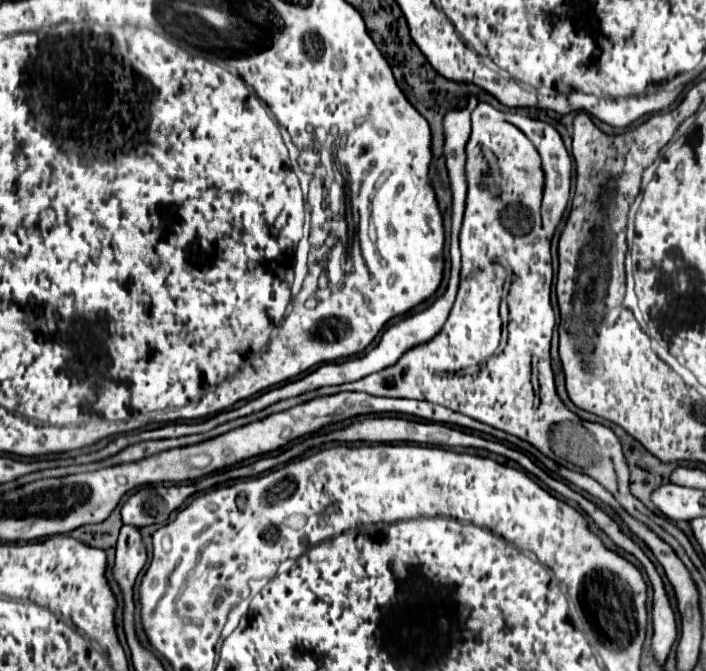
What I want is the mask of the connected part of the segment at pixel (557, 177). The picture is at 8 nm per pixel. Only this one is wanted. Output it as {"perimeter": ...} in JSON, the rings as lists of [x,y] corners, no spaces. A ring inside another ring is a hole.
{"perimeter":[[[479,101],[477,107],[471,113],[471,138],[467,142],[467,182],[469,182],[469,192],[467,192],[467,208],[465,208],[465,218],[463,218],[463,228],[461,228],[461,254],[463,254],[463,268],[461,268],[461,286],[459,286],[459,294],[455,300],[455,306],[449,314],[447,324],[443,326],[443,330],[427,344],[423,346],[415,346],[411,348],[395,366],[379,372],[379,374],[371,374],[363,380],[357,380],[353,384],[341,384],[341,386],[331,386],[331,388],[319,388],[313,392],[279,401],[264,410],[253,413],[251,415],[237,418],[223,426],[217,426],[211,432],[183,436],[180,438],[155,440],[155,442],[141,442],[135,446],[129,446],[125,450],[121,450],[117,456],[111,456],[107,460],[101,462],[93,462],[93,464],[83,464],[79,472],[89,472],[89,470],[97,470],[97,468],[105,468],[105,466],[115,466],[115,464],[125,464],[125,462],[139,462],[143,458],[149,458],[151,454],[159,454],[163,450],[171,450],[171,448],[181,448],[188,445],[197,444],[221,436],[233,428],[261,420],[263,416],[267,418],[269,414],[278,413],[288,410],[296,405],[310,401],[316,397],[327,396],[327,394],[337,394],[337,392],[365,392],[371,396],[389,396],[389,398],[407,398],[413,400],[429,400],[433,404],[451,408],[453,412],[465,414],[473,420],[479,420],[483,424],[489,424],[493,428],[499,428],[503,432],[509,432],[529,444],[533,444],[537,450],[541,450],[545,456],[549,456],[551,460],[555,460],[557,464],[569,466],[573,470],[579,470],[583,474],[589,474],[591,478],[595,478],[601,486],[605,486],[609,492],[615,494],[615,498],[619,498],[619,502],[623,504],[623,508],[635,516],[637,520],[641,520],[643,524],[647,524],[659,538],[663,538],[667,544],[671,544],[675,548],[675,552],[681,556],[683,562],[687,562],[687,554],[681,548],[681,544],[667,534],[661,526],[657,526],[649,516],[645,516],[643,512],[639,512],[635,508],[637,498],[629,492],[629,490],[621,490],[617,488],[619,476],[615,472],[615,466],[627,466],[623,452],[621,452],[621,442],[615,436],[615,432],[603,424],[593,424],[593,422],[583,422],[579,416],[575,416],[557,396],[555,390],[555,378],[551,365],[550,347],[553,330],[556,320],[553,308],[551,308],[551,282],[553,282],[553,267],[551,257],[551,246],[547,242],[547,246],[537,246],[539,240],[543,238],[543,230],[545,230],[545,238],[553,238],[555,228],[559,226],[563,212],[567,208],[569,196],[571,196],[571,158],[563,146],[563,140],[559,136],[559,132],[539,120],[531,120],[530,117],[521,113],[510,110],[508,112],[500,111],[486,102]],[[539,154],[543,160],[543,168],[539,162]],[[505,262],[508,262],[512,271],[513,278],[511,282],[511,292],[507,296],[509,309],[508,323],[508,341],[507,346],[500,354],[494,353],[499,346],[499,336],[502,331],[502,320],[499,318],[499,298],[501,298],[501,288],[505,282]],[[533,368],[538,370],[538,381],[541,386],[541,402],[539,408],[534,407],[535,392],[531,383],[531,372]],[[583,422],[583,434],[579,436],[579,424]],[[599,470],[605,470],[603,476],[599,476]]]}

